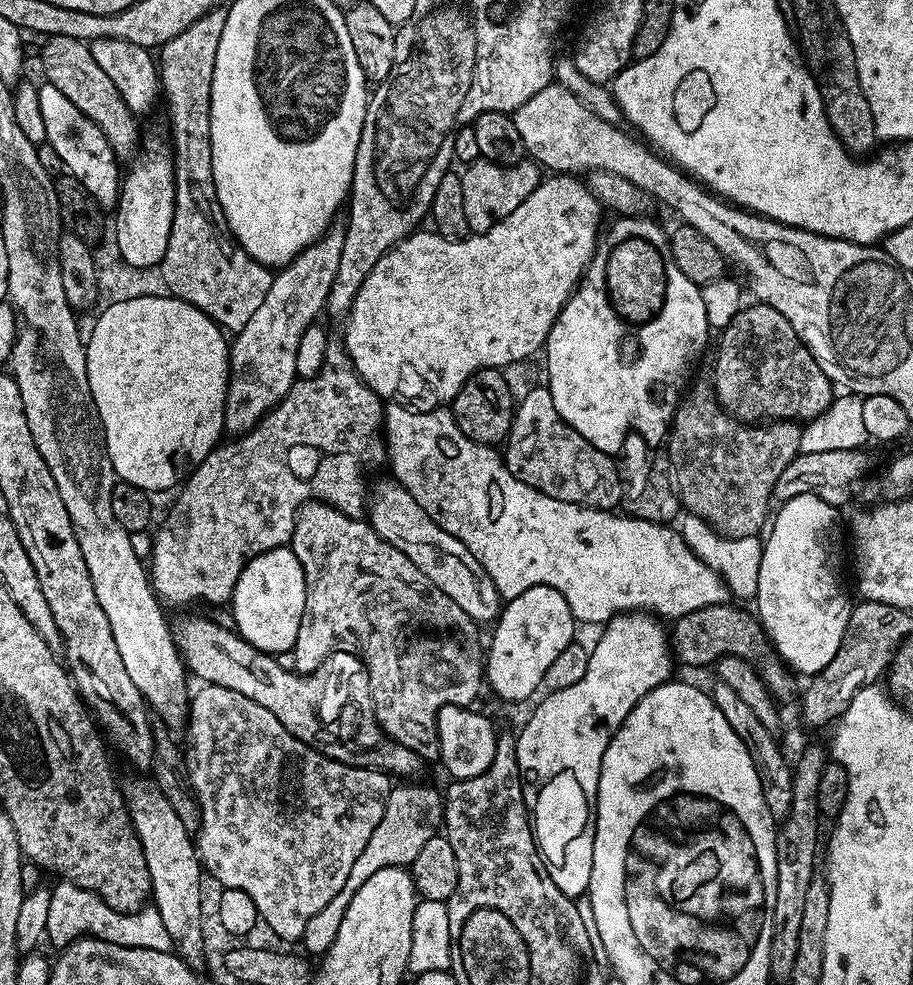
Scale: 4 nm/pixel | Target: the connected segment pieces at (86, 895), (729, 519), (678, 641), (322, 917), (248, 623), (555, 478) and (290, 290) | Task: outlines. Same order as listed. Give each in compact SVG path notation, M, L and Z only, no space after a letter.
M60 882L57 885L57 888L51 889L49 916L45 924L47 939L52 939L56 950L63 950L72 941L88 937L127 948L169 951L168 931L155 907L145 906L138 912L119 912L111 908L101 896L85 888L79 888L77 884Z
M711 387L694 388L676 407L666 440L666 455L676 494L687 511L698 514L723 535L748 538L744 536L754 535L763 524L765 527L769 519L768 503L773 503L778 478L800 452L801 425L796 422L772 422L767 425L769 428L760 428L764 426L737 420L731 412L724 411Z
M735 603L715 604L706 606L702 610L694 610L685 616L679 616L674 622L676 629L671 629L670 640L675 651L688 664L708 664L720 659L722 656L737 656L743 660L755 659L763 669L767 669L767 676L761 678L762 682L768 680L765 686L772 686L772 695L777 701L788 700L796 692L797 677L790 671L787 663L780 661L778 653L768 639L767 632L760 625L759 619L751 611L743 612Z
M404 782L401 788L393 787L388 794L388 804L384 807L382 818L370 834L370 842L358 854L358 862L350 869L350 878L346 878L346 886L330 898L330 902L321 912L310 920L304 931L302 947L308 952L323 954L334 942L338 934L338 926L342 926L342 914L346 914L346 906L350 906L350 898L362 886L371 875L378 874L383 868L411 865L418 858L422 846L429 842L430 838L437 835L442 824L444 805L442 796L435 792L428 784L412 784L416 782Z
M285 546L253 556L242 570L230 601L231 623L239 636L257 652L288 654L295 648L308 593L304 565L305 561L295 556L291 547Z
M546 386L530 389L521 400L519 397L502 455L510 474L550 498L581 504L583 508L605 510L615 509L621 503L617 461L609 453L586 442L574 426L567 424L562 414L558 414L554 398Z
M329 227L324 235L273 275L270 290L266 290L266 298L262 298L262 306L254 310L244 329L235 333L228 354L225 433L251 432L297 383L298 342L304 330L317 319L316 315L325 311L330 286L334 286L338 262L342 259L344 228L336 227Z

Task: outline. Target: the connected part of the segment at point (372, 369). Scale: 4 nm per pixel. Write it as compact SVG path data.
M552 174L541 179L539 186L533 190L530 198L526 198L526 202L522 202L522 206L518 206L518 210L511 212L505 220L497 220L490 230L469 234L463 238L449 238L432 230L427 230L428 232L417 230L412 235L405 236L385 256L378 258L374 270L366 274L366 282L362 282L358 302L352 305L352 311L346 317L348 325L344 328L342 343L348 349L352 364L356 367L357 377L385 401L410 402L415 411L430 412L452 401L458 394L458 390L462 390L462 386L478 369L504 370L507 369L507 364L516 364L519 360L534 355L539 348L541 351L548 343L548 335L554 322L560 317L564 303L572 297L572 293L584 276L584 271L592 261L592 255L596 253L598 237L602 232L600 211L602 211L600 201L589 190L583 179L572 174Z

